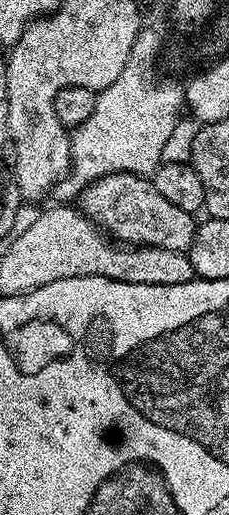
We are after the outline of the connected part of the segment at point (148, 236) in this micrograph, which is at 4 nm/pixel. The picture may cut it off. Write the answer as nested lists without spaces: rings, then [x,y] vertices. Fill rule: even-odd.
[[[115,172],[95,180],[82,191],[79,197],[79,209],[85,217],[94,222],[98,230],[108,235],[110,239],[126,246],[150,246],[188,251],[198,228],[194,215],[183,212],[183,208],[175,208],[175,204],[170,204],[148,177],[140,174]]]

